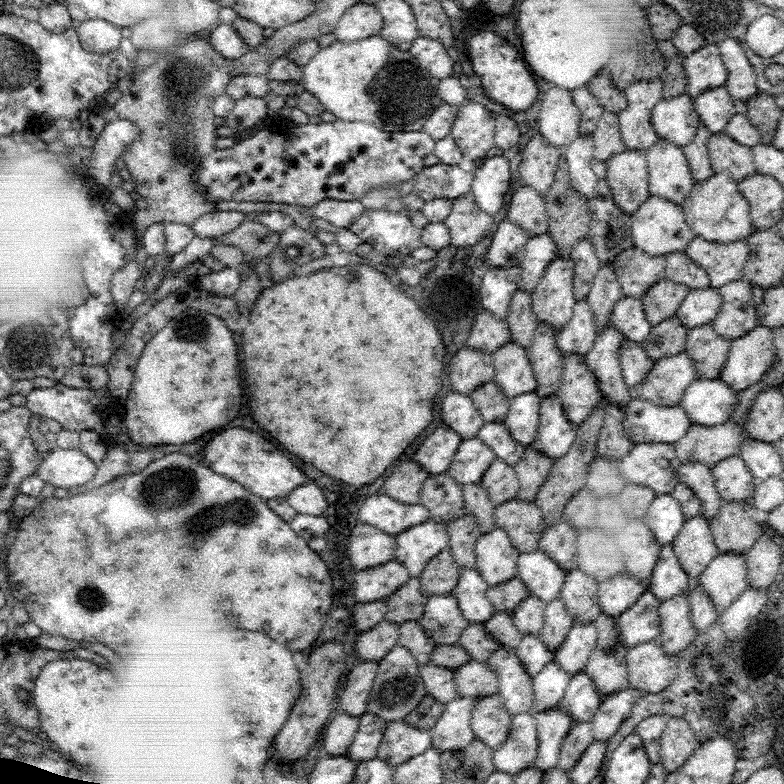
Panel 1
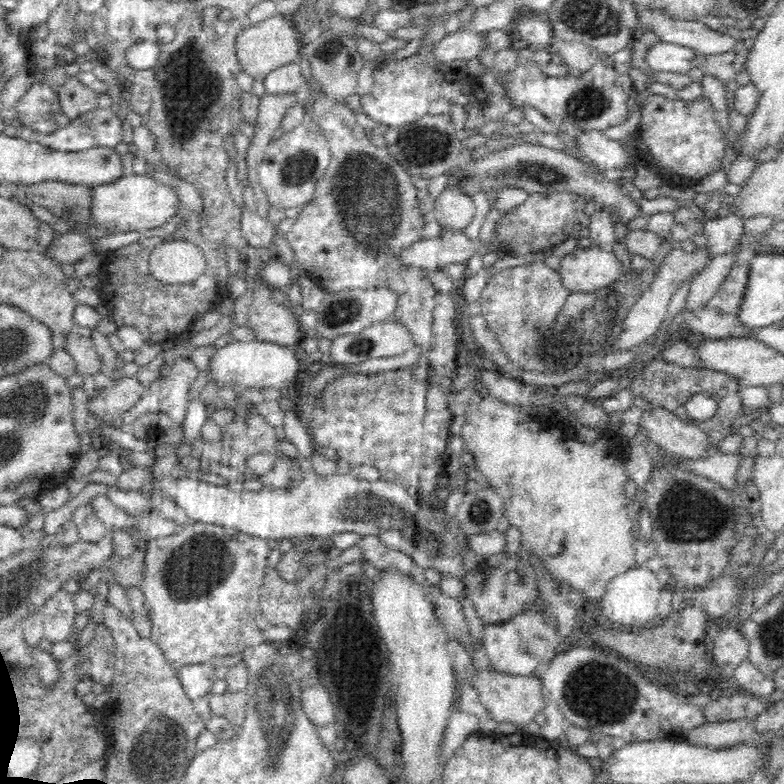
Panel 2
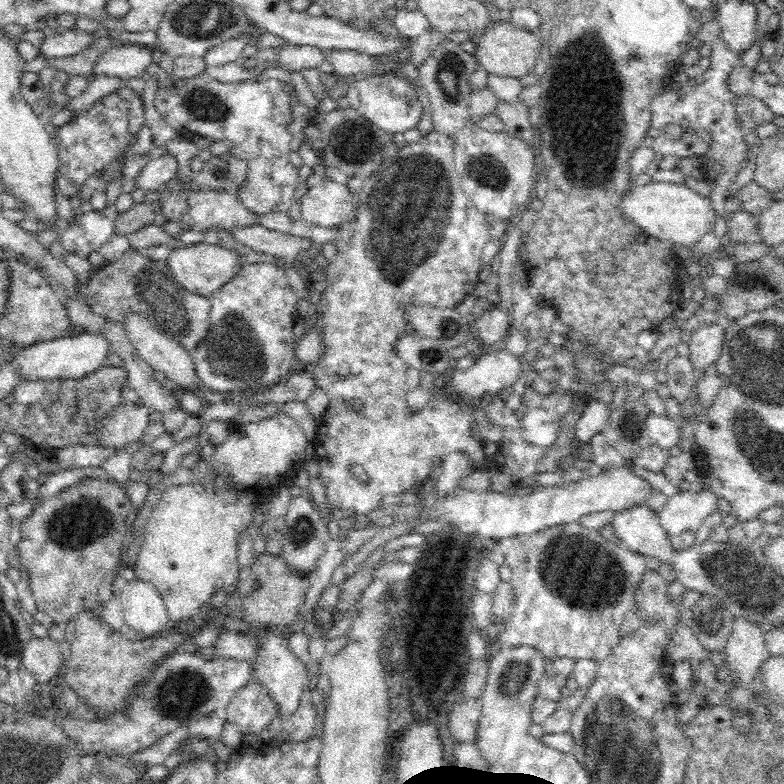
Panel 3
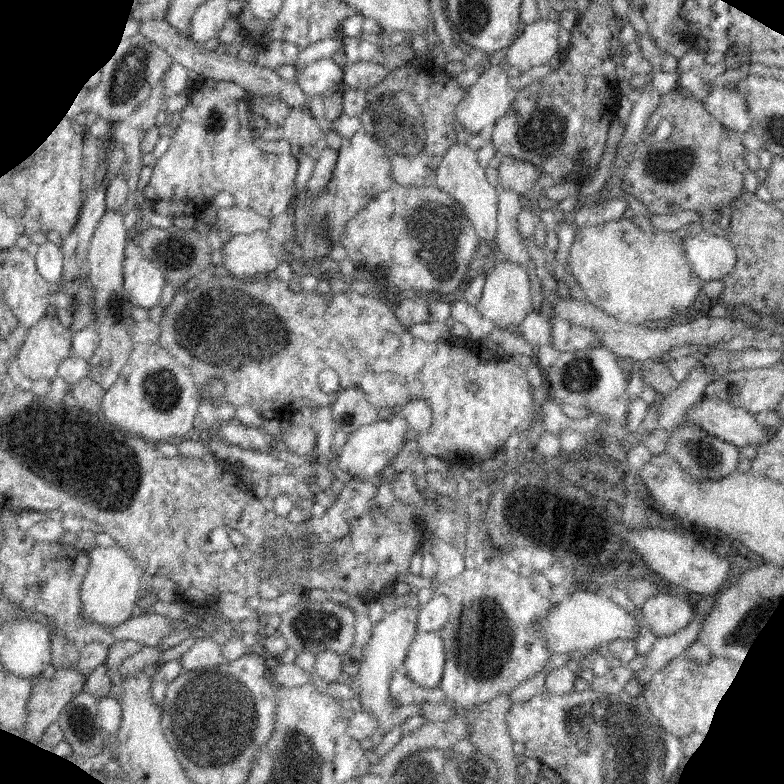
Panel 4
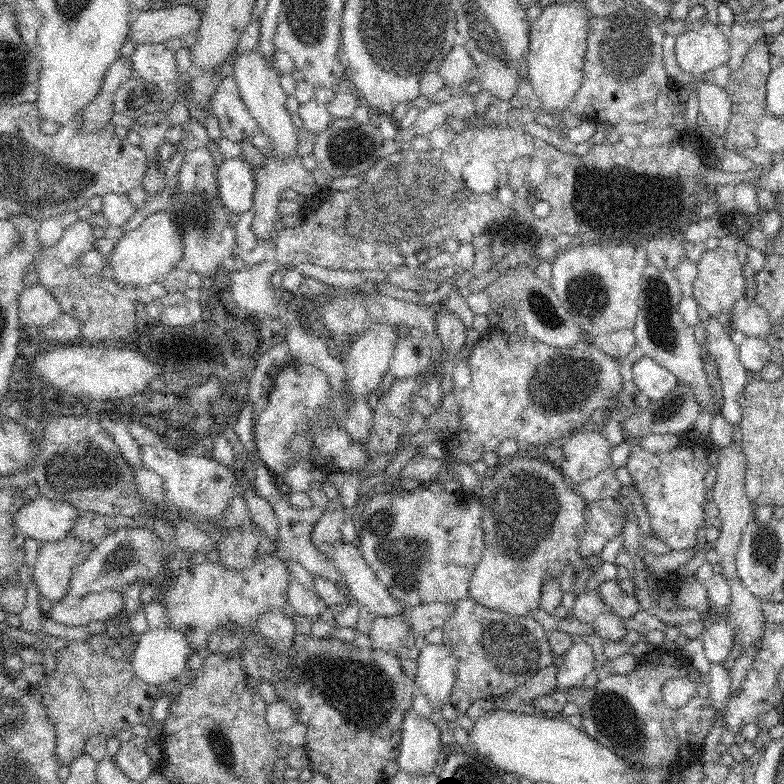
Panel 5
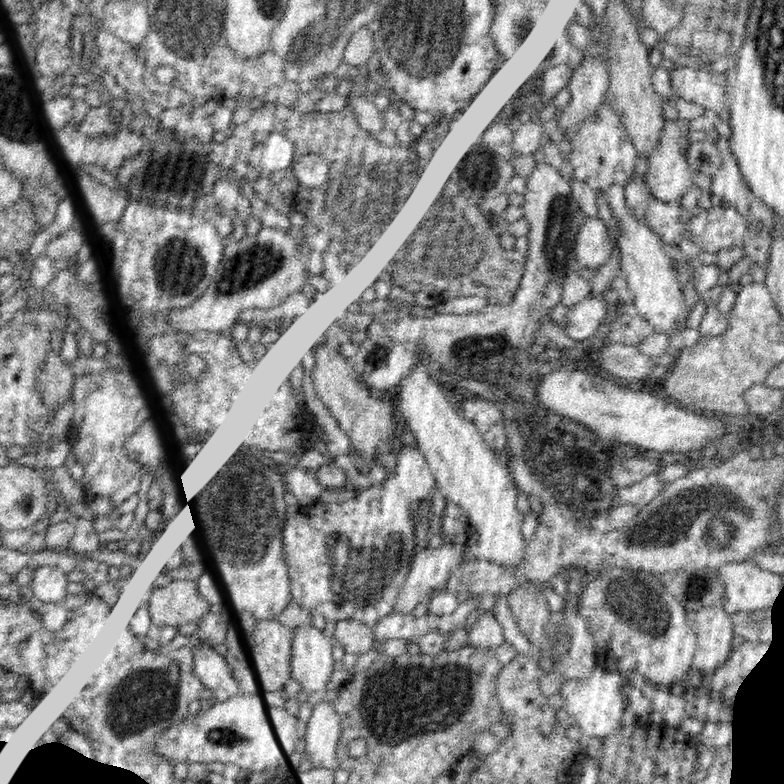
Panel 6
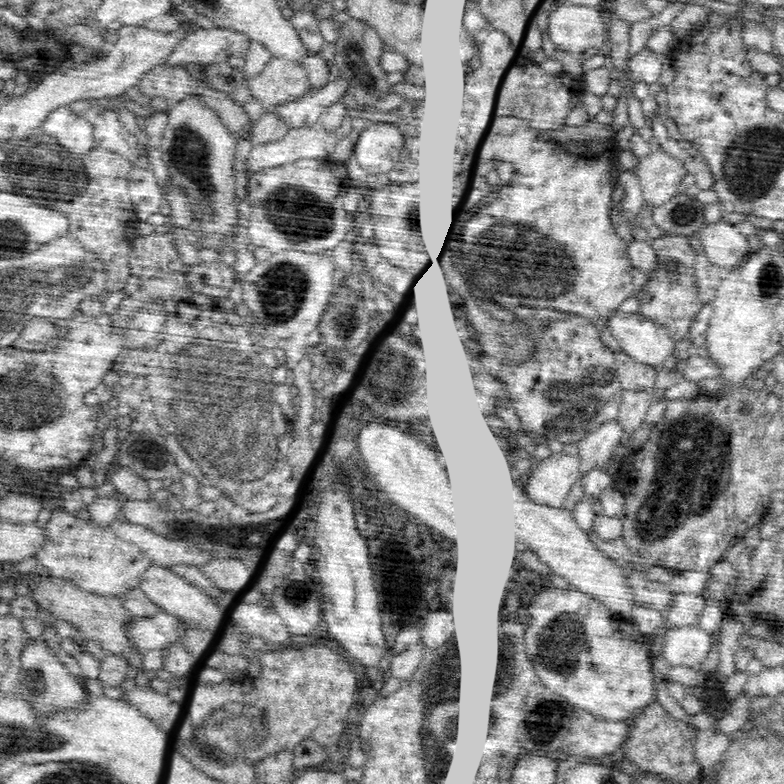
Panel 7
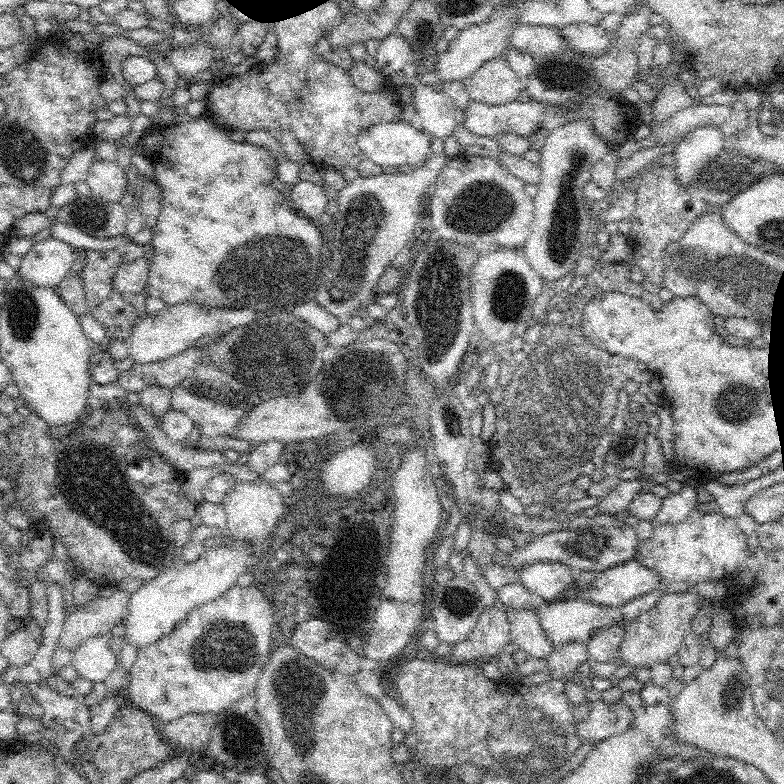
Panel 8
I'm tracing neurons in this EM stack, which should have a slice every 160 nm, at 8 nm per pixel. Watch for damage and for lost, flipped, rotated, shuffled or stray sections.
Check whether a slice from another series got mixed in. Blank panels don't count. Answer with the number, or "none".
1

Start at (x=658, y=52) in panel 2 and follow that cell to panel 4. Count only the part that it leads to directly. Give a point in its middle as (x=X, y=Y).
(x=209, y=20)

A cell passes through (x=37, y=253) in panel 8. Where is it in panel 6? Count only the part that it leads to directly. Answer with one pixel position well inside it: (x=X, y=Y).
(x=214, y=671)

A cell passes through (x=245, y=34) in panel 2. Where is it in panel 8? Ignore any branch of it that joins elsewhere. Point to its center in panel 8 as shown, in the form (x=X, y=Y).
(x=493, y=82)

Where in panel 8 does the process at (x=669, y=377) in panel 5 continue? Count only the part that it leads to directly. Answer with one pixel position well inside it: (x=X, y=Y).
(x=395, y=144)

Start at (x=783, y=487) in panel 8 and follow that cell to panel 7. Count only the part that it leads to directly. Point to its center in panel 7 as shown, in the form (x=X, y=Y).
(x=17, y=509)

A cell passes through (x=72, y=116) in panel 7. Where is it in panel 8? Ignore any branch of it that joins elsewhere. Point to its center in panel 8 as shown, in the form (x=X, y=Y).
(x=698, y=148)

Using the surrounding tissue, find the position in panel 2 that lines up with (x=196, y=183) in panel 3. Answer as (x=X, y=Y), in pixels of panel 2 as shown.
(x=587, y=183)

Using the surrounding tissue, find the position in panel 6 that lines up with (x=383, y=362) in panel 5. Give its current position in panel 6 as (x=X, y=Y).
(x=395, y=376)

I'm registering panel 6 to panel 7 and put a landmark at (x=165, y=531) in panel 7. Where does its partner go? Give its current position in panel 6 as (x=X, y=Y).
(x=561, y=202)

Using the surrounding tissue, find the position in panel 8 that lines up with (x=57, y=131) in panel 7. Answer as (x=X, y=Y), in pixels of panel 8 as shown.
(x=720, y=128)

